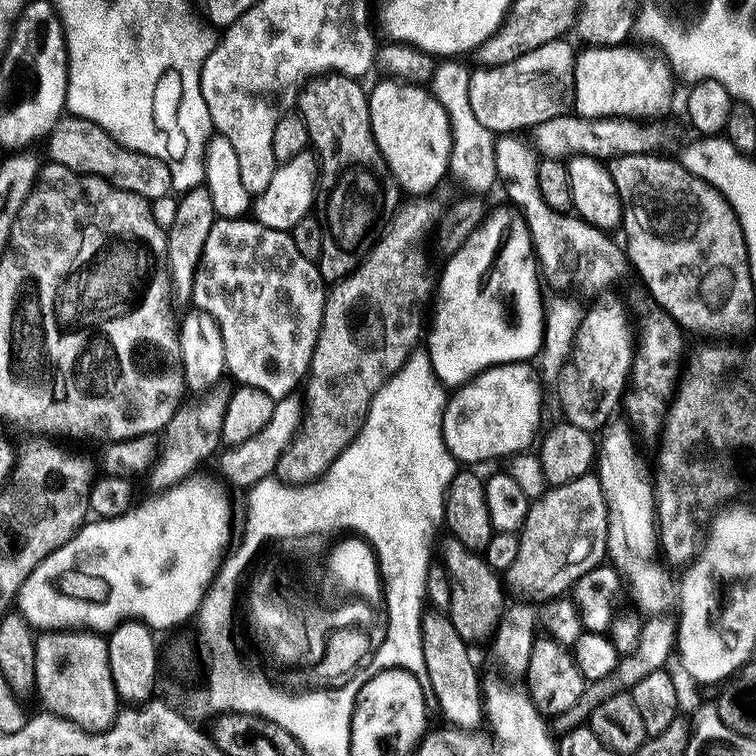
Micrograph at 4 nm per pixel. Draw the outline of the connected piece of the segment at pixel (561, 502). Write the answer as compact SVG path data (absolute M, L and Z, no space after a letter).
M589 474L574 478L574 482L549 487L544 495L528 505L528 517L519 530L520 545L518 558L503 573L502 580L507 591L524 602L543 602L563 597L573 584L582 578L591 568L601 567L604 551L610 547L608 539L608 502L601 477Z

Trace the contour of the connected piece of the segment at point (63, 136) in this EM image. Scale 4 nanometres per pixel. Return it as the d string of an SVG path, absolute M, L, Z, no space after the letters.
M61 115L52 131L46 137L48 144L47 159L54 164L61 164L75 172L87 176L101 176L127 192L133 192L153 202L169 195L173 191L169 164L162 158L154 158L145 152L136 152L132 148L119 144L102 126L90 122L81 116Z

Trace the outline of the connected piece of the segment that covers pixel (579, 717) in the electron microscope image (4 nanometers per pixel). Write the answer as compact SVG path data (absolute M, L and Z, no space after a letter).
M649 617L643 623L643 630L640 633L638 645L630 652L623 653L616 663L612 673L603 679L591 681L585 685L582 698L572 706L570 710L562 715L555 717L554 724L560 734L571 733L573 728L581 727L590 717L594 709L602 704L609 696L615 696L621 691L631 689L633 685L642 680L654 669L663 667L669 654L672 654L672 647L676 641L677 625L671 617Z

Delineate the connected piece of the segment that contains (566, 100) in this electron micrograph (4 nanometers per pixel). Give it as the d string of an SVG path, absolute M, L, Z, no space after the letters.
M561 38L554 42L546 42L546 46L538 46L522 58L514 58L514 62L506 62L502 66L486 68L477 67L468 78L470 107L482 126L486 126L493 134L520 134L520 131L531 130L537 124L550 122L550 118L567 116L573 111L576 102L576 58L567 39Z

